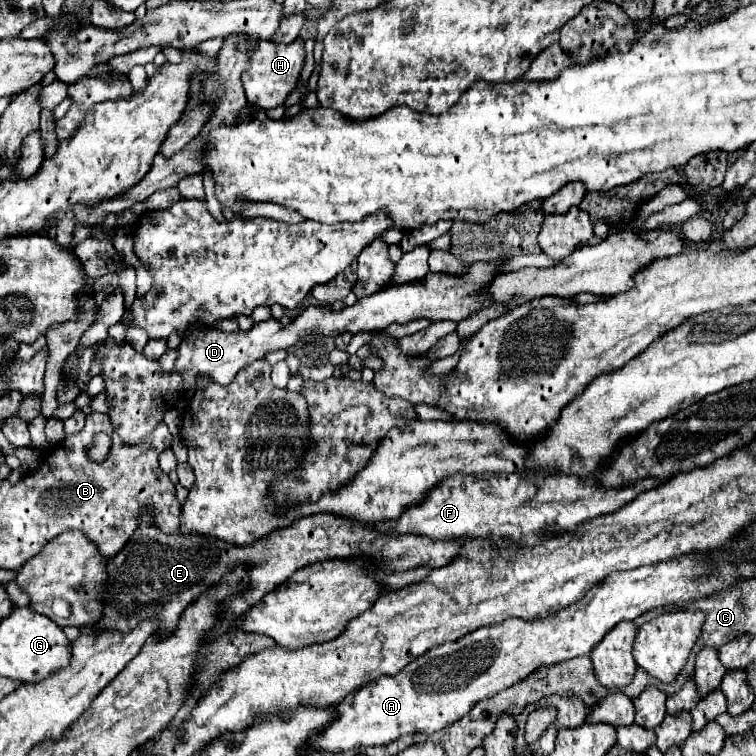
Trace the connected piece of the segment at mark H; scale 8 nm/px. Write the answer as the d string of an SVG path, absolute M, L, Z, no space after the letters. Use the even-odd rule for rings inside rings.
M259 40L253 48L253 62L251 68L243 76L243 86L245 86L245 96L249 104L261 106L265 110L277 108L285 104L287 96L297 88L297 82L301 78L305 62L305 50L303 42L291 42L291 44L277 44L277 42L265 42Z

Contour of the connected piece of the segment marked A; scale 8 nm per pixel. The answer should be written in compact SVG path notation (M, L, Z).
M685 554L681 558L641 566L629 572L611 572L605 580L595 584L585 598L553 616L533 622L509 618L505 624L485 626L457 642L431 648L405 666L397 676L381 676L373 684L345 696L345 700L335 706L337 718L333 724L311 738L311 752L349 752L357 746L389 744L405 734L433 734L455 720L461 720L477 702L493 698L501 690L525 680L531 672L589 654L621 620L635 620L643 612L665 604L683 606L691 598L727 590L731 584L751 578L755 572L751 560L739 566L717 560L713 576L693 578L695 564L697 562Z

